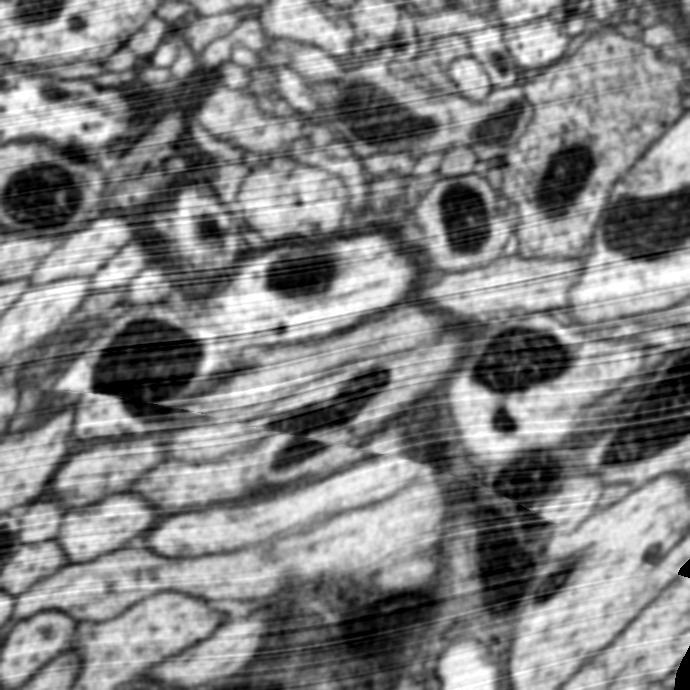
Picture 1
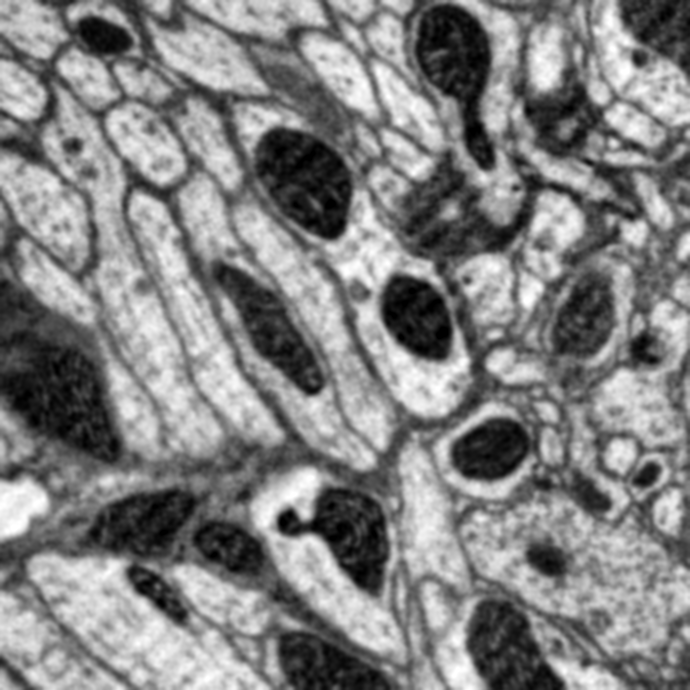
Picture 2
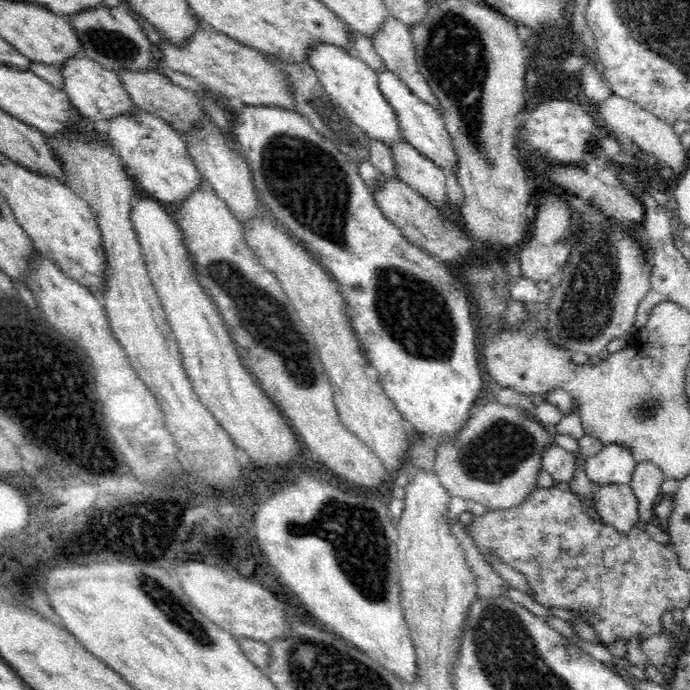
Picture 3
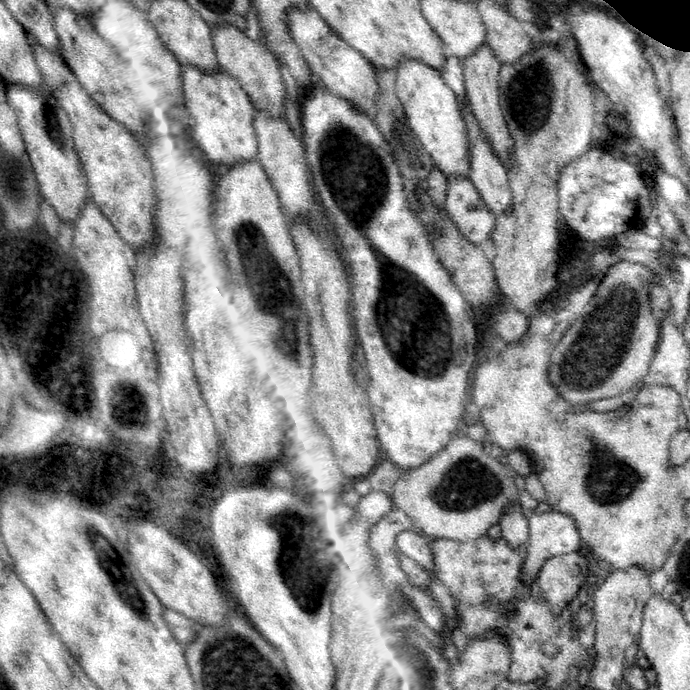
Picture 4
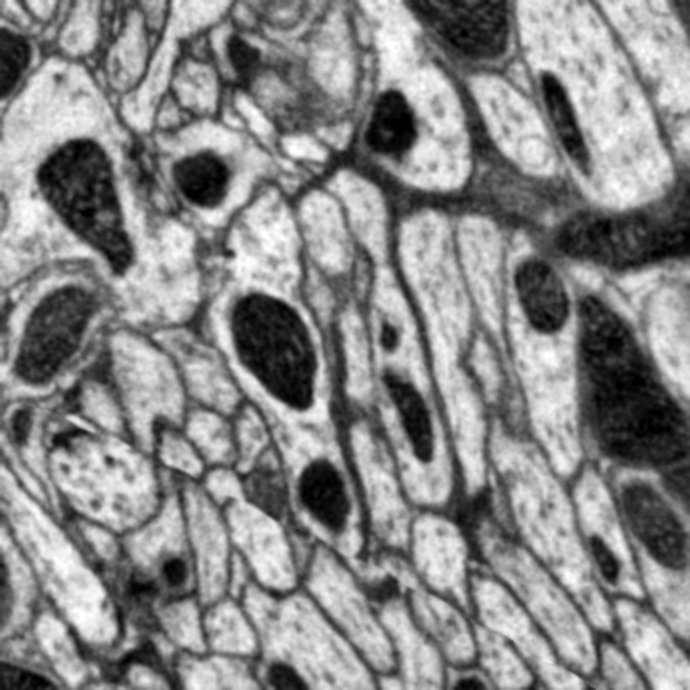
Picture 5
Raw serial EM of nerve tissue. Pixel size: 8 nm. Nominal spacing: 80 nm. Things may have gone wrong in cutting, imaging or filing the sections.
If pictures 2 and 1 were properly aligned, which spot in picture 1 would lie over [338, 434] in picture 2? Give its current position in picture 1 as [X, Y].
[434, 357]

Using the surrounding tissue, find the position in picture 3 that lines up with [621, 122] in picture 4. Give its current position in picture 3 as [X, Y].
[551, 59]

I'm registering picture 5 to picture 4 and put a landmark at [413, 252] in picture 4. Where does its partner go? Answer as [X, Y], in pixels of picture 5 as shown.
[276, 416]

